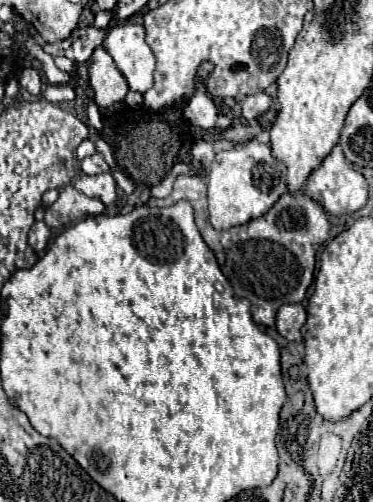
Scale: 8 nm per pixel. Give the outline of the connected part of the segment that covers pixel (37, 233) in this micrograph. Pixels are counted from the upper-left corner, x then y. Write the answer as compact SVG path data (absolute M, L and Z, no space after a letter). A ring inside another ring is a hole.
M43 221L33 223L33 227L29 231L29 247L35 249L37 253L43 253L45 247L47 247L49 235L51 235L51 231L49 231L49 227Z

